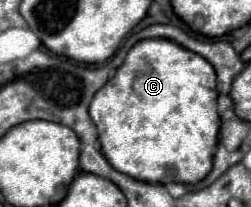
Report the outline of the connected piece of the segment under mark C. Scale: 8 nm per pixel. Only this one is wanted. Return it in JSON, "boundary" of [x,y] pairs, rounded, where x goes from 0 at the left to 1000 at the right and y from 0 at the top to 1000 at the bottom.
{"boundary":[[[570,188],[522,227],[458,372],[394,430],[363,488],[355,556],[386,604],[402,729],[434,797],[538,874],[586,884],[793,884],[841,826],[865,643],[880,614],[865,536],[865,372],[849,314],[801,266],[673,188]]]}

